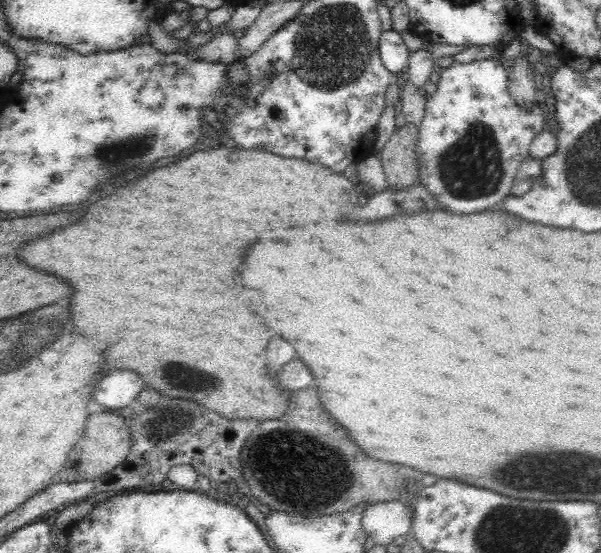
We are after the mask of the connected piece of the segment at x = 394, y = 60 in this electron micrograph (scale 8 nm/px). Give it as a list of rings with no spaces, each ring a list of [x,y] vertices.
[[[384,30],[379,39],[379,50],[381,60],[388,71],[405,73],[411,51],[405,44],[401,32]]]

